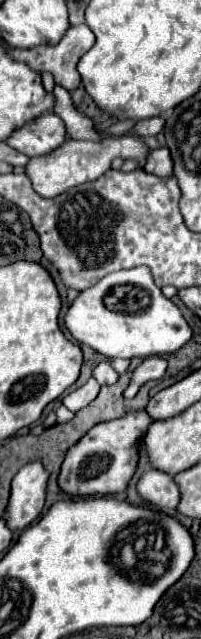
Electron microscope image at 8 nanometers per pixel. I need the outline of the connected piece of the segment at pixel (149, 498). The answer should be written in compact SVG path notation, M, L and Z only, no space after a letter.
M148 470L146 474L142 474L142 478L138 480L136 486L140 498L144 498L148 504L160 508L160 510L168 510L168 492L170 492L170 510L176 508L176 504L180 502L180 492L172 480L172 476L160 472L160 470Z

